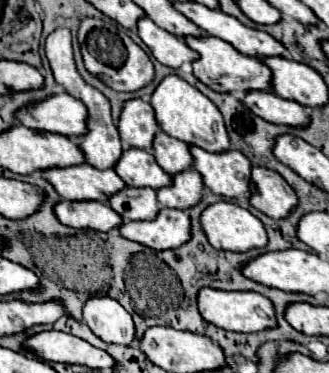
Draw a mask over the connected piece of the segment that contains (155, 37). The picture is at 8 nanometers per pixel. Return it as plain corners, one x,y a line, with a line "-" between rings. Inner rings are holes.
140,17
138,21
138,37
148,45
152,55
162,63
172,69
180,67
182,63
190,63
198,57
196,51
192,51
184,39
178,39
176,35
164,31
158,27
150,17

